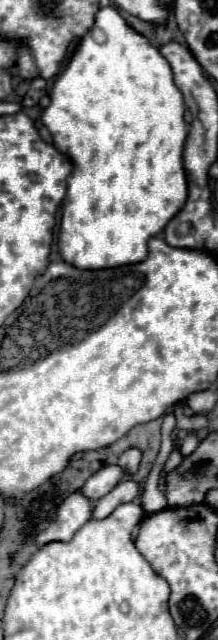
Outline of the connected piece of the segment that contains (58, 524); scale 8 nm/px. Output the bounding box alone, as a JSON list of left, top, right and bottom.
[33,492,93,548]

